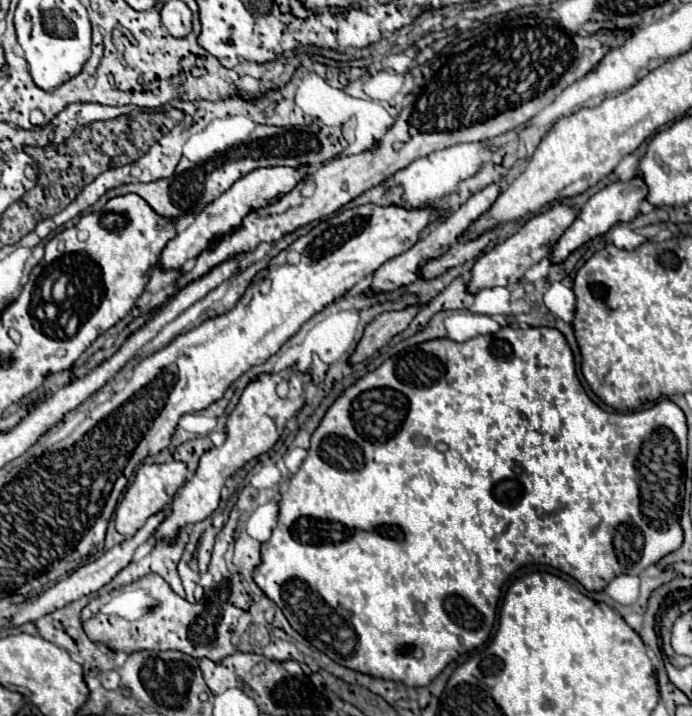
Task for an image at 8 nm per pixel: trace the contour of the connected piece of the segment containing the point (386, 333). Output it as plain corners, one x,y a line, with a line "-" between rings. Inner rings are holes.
409,305
403,311
385,311
381,313
373,323
365,327
363,339
357,345
357,351
351,355
351,363
359,363
367,357
371,357
377,349
387,345
395,335
405,331
413,317
419,313
421,305

